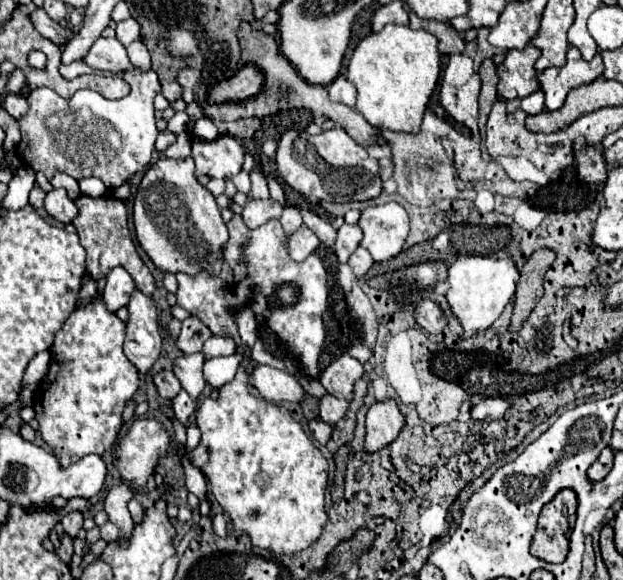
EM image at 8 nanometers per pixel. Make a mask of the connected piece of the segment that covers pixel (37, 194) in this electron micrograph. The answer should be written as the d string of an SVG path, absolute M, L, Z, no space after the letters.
M37 187L37 189L33 189L33 191L31 191L31 195L29 195L29 203L31 203L39 213L41 213L41 217L45 217L49 223L55 223L53 219L49 219L47 211L43 209L43 199L45 199L45 195L47 195L47 193L45 193L43 189L39 189L39 187Z

